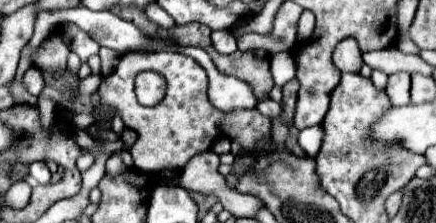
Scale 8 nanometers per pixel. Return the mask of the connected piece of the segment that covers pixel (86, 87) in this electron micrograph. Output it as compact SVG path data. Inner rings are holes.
M91 74L91 76L87 76L85 80L81 80L81 82L79 82L77 94L93 94L93 92L97 90L99 82L101 82L101 76L97 76L97 74Z

